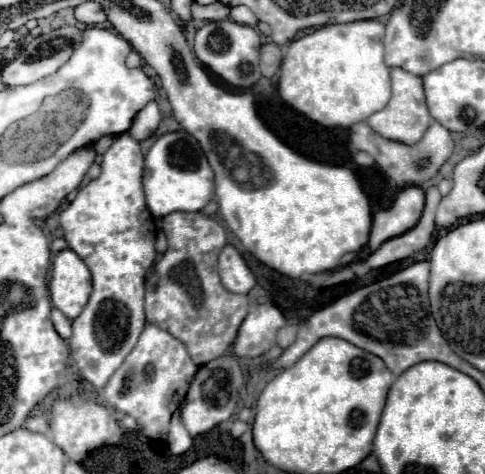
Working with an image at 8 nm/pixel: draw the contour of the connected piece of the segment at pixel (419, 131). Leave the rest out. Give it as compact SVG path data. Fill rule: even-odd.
M392 68L392 98L384 110L368 118L368 126L374 132L378 132L382 138L402 142L402 144L416 144L424 136L430 124L432 124L432 116L428 114L428 108L426 108L422 78L402 68Z

